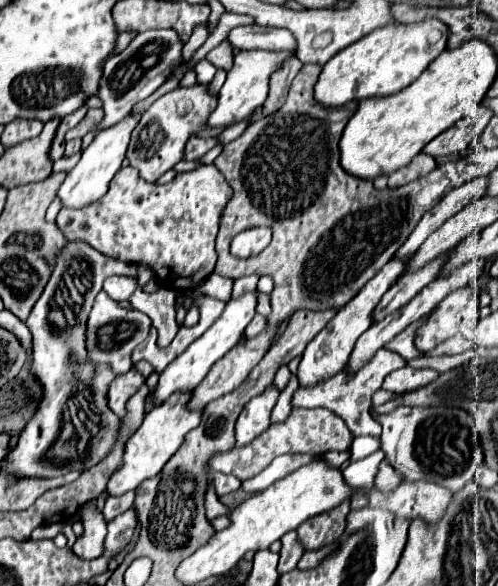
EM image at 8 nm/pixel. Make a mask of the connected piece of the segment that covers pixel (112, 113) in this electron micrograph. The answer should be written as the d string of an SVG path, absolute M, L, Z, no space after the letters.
M154 29L138 33L122 53L110 57L104 65L104 75L98 91L98 97L104 101L104 119L96 125L96 131L116 125L132 111L138 101L150 97L184 61L182 47L184 43L174 29Z

